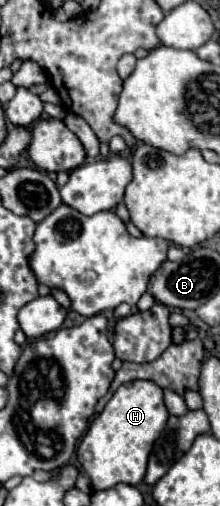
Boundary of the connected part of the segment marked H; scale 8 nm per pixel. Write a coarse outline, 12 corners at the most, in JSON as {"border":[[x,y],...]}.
{"border":[[151,380],[117,388],[77,448],[95,490],[145,478],[167,422]]}

